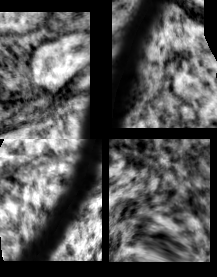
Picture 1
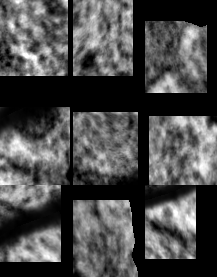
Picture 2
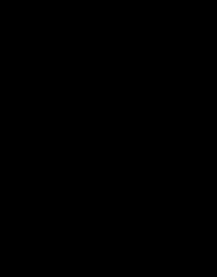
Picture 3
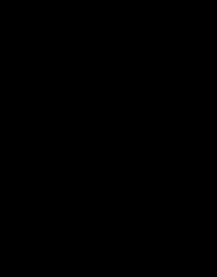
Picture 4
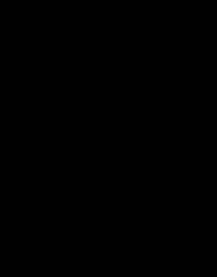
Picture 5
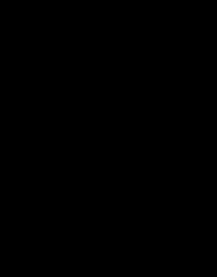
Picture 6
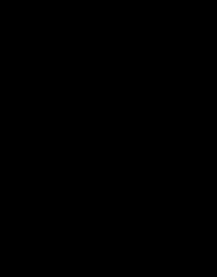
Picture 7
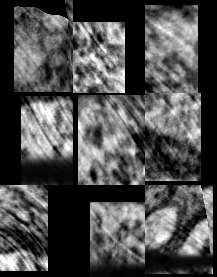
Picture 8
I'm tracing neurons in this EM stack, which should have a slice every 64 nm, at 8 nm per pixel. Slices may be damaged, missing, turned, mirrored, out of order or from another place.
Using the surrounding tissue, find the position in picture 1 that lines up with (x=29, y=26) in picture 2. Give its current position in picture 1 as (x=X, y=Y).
(x=172, y=189)

